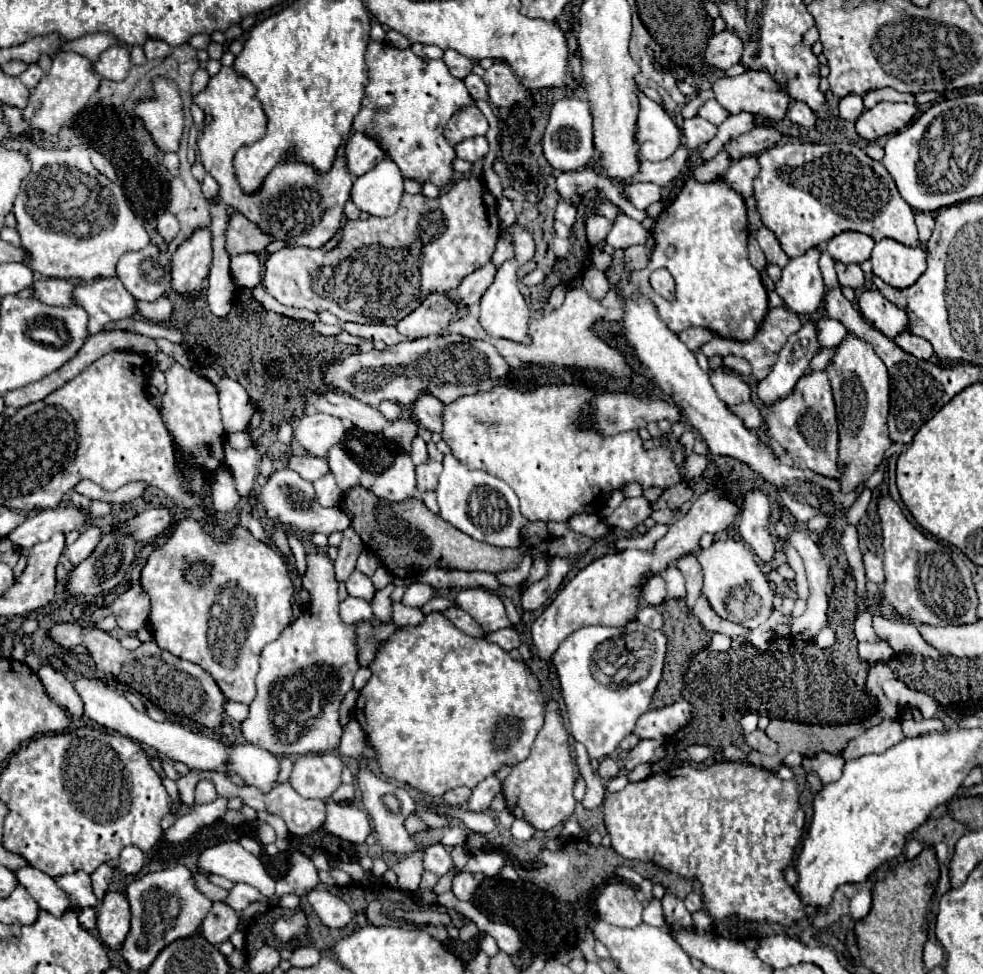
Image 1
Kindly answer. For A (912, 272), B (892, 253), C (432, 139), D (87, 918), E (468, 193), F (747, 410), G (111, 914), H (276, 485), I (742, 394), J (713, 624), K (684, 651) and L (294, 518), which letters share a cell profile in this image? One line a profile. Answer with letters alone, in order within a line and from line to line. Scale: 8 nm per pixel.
A B
C
D
E
F
G
H L
I
J
K

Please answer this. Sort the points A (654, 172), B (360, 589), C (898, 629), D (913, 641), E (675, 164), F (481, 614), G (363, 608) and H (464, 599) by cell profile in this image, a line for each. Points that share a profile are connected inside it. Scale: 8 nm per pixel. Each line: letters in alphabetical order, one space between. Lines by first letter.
A E
B
C D
F H
G

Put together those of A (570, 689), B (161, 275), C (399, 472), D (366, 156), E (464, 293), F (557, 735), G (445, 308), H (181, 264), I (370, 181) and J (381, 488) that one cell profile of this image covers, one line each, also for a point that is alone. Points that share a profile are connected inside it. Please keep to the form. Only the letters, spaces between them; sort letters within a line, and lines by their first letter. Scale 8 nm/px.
A
B
C J
D
E
F
G
H
I

